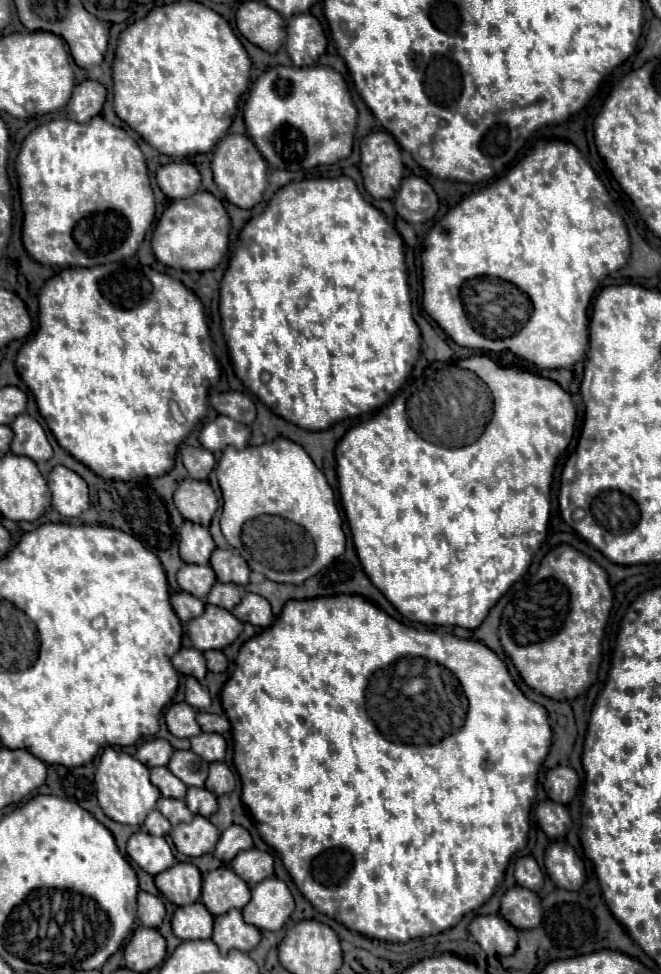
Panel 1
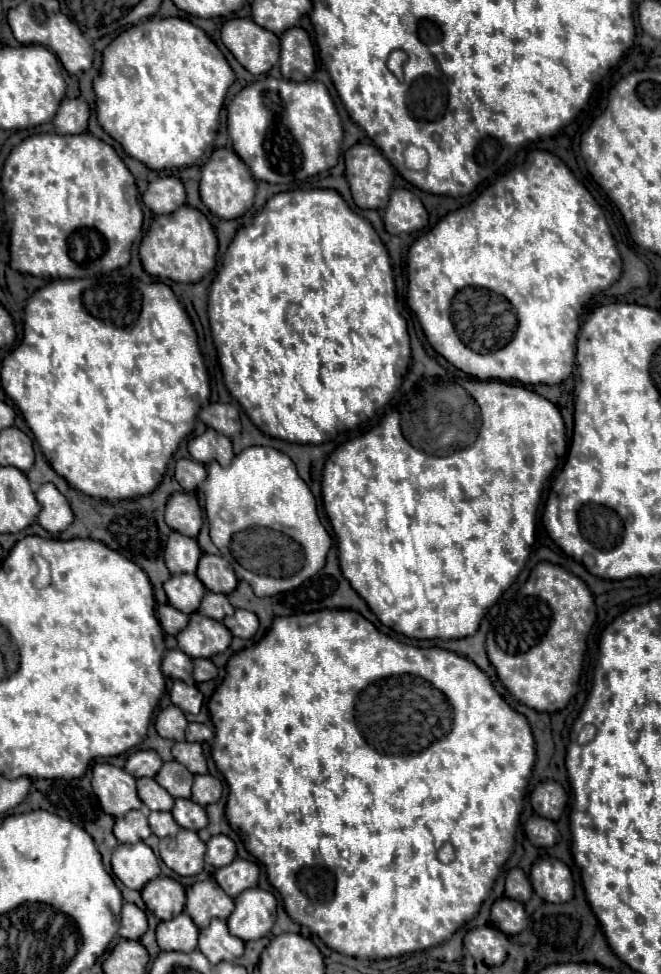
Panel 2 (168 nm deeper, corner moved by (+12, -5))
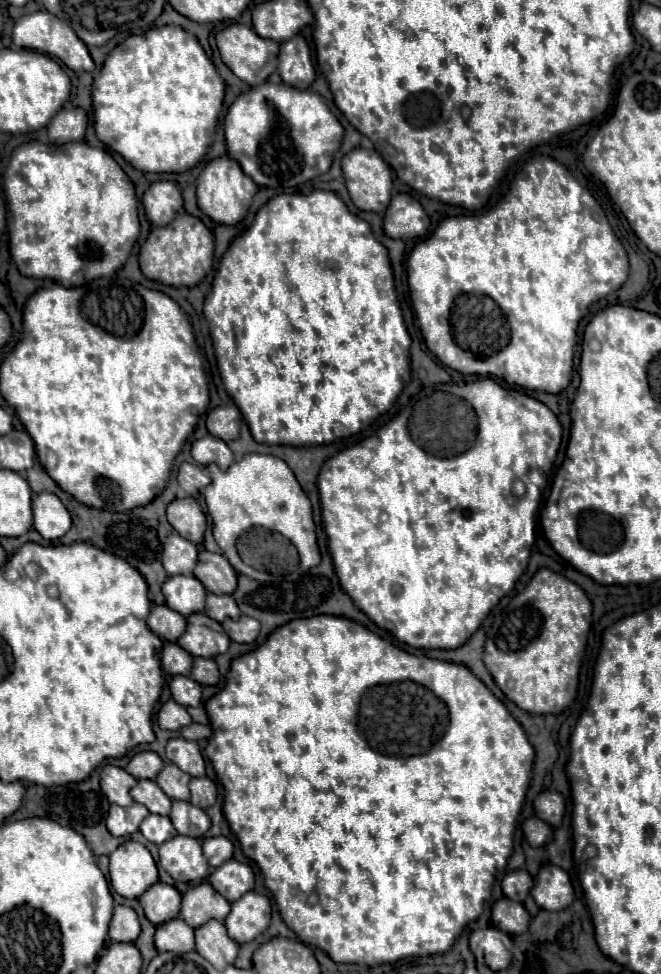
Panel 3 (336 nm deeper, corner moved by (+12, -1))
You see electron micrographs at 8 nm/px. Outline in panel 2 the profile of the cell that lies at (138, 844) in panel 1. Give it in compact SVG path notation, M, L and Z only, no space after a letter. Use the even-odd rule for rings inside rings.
M144 842L118 844L112 854L112 870L132 890L142 890L146 882L160 876L158 858Z

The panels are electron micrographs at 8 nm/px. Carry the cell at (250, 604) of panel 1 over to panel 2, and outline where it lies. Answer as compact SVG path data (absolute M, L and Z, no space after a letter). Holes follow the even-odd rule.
M238 608L232 616L224 618L222 622L226 624L226 628L234 636L244 638L244 640L252 638L256 634L256 630L258 630L258 616L254 616L254 612L250 612L250 610L242 610L242 608Z

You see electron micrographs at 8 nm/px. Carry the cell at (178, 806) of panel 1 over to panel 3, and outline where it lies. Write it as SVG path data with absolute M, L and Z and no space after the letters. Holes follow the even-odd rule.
M158 814L146 816L146 820L140 824L140 832L144 834L144 838L148 842L154 842L158 846L176 836L176 828L172 826L170 818L168 816L158 816Z

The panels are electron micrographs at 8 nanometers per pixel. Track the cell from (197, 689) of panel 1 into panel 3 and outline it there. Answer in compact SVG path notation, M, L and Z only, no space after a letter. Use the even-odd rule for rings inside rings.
M174 676L170 682L170 690L172 698L182 706L198 706L202 702L200 698L202 686L188 676Z

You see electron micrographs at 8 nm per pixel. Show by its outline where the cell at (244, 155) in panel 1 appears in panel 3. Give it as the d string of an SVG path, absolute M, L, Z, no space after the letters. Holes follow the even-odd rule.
M222 156L222 158L212 160L198 176L198 182L196 182L198 208L216 224L236 226L238 222L244 220L256 190L258 190L258 186L254 184L254 180L250 180L250 176L246 176L242 172L240 164L230 156Z

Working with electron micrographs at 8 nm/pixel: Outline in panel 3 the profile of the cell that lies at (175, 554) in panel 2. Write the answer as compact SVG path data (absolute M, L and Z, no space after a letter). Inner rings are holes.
M172 532L166 542L164 542L164 552L162 552L162 564L168 576L176 574L192 574L194 564L198 562L198 548L196 544L188 542L180 534Z

